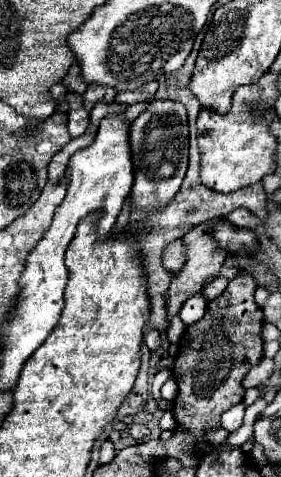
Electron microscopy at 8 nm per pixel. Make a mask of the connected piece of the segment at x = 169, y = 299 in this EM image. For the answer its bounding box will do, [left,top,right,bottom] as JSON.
[165,224,227,320]

